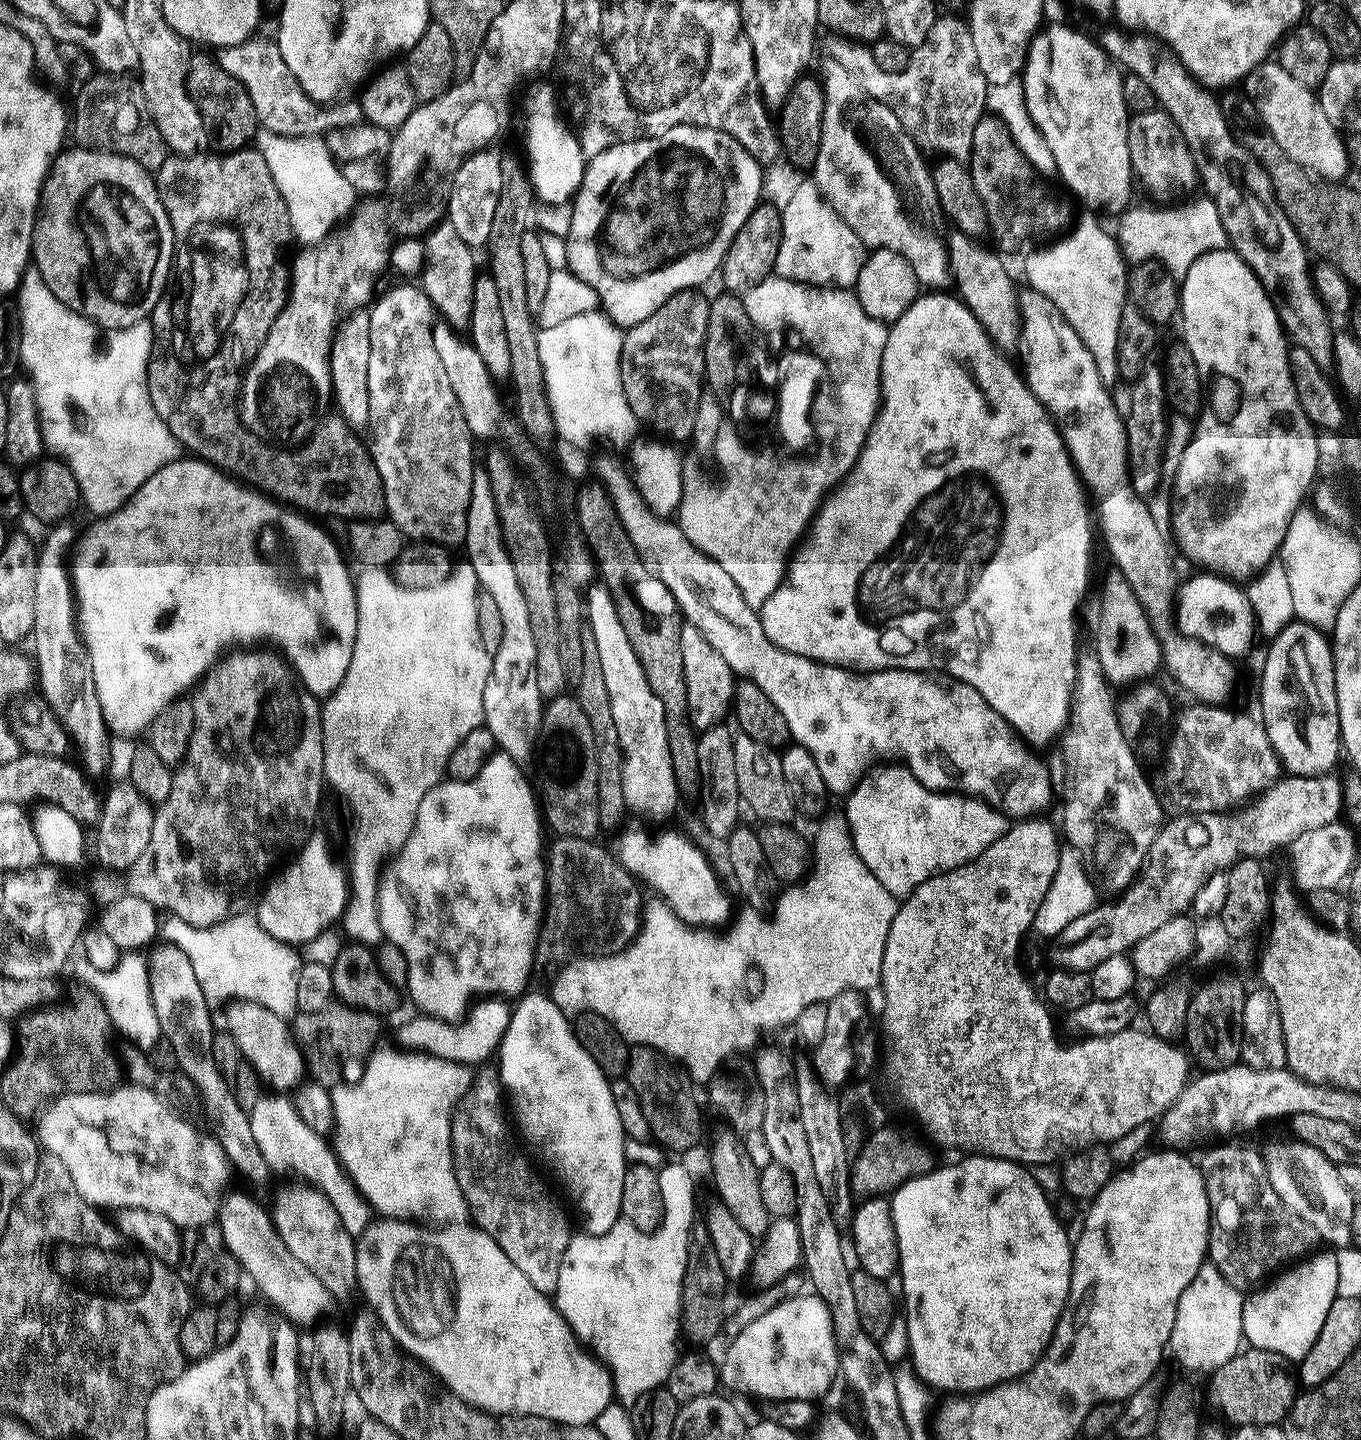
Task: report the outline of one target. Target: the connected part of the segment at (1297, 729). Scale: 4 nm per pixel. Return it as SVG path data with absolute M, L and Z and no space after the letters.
M1288 623L1277 633L1264 660L1264 673L1260 676L1259 719L1276 751L1283 771L1293 776L1322 776L1333 771L1336 759L1342 756L1340 719L1336 701L1336 662L1334 648L1323 631L1309 624Z

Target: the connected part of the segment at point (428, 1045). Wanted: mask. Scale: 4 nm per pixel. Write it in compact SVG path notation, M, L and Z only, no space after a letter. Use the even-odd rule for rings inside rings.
M488 998L477 1003L459 1022L437 1020L435 1016L416 1014L400 1028L400 1044L409 1048L412 1054L423 1054L438 1060L449 1060L465 1066L480 1066L497 1053L508 1023L512 1017L512 1008L503 999ZM477 1007L477 1008L476 1008ZM476 1008L476 1009L475 1009ZM484 1060L484 1061L483 1061Z

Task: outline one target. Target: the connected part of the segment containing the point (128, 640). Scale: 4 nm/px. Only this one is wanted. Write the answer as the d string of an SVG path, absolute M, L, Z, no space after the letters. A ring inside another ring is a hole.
M177 458L172 463L162 466L146 483L142 485L123 508L119 508L110 515L97 519L96 525L77 539L74 551L70 556L70 581L74 593L74 607L76 610L76 627L80 631L80 639L83 640L86 650L92 659L94 670L94 686L98 690L98 702L102 706L104 720L108 724L108 731L113 737L136 736L145 731L148 725L154 722L154 718L166 705L173 700L183 697L188 687L191 689L203 677L204 673L215 663L214 657L228 642L238 640L248 642L250 640L273 640L275 647L286 657L287 663L294 669L301 685L311 695L317 698L327 698L338 690L338 686L346 678L346 670L350 666L350 658L354 654L354 638L358 626L358 614L356 613L356 585L353 573L348 573L336 544L316 524L307 520L309 517L299 516L296 510L285 510L277 501L264 496L252 486L245 486L235 479L229 478L219 468L199 458L184 460ZM275 524L281 524L288 528L288 536L292 544L300 553L292 560L293 576L284 580L280 568L272 560L267 560L260 552L252 552L252 536L260 531L272 528Z

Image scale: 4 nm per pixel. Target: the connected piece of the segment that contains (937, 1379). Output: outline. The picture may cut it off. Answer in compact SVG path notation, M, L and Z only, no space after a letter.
M1002 1160L1000 1172L986 1172L986 1164L976 1164L976 1180L952 1180L950 1172L943 1166L935 1167L932 1172L936 1175L936 1180L928 1180L925 1176L914 1177L905 1181L890 1196L896 1240L902 1248L908 1244L916 1244L916 1273L904 1288L908 1295L906 1319L910 1330L910 1362L929 1389L952 1388L948 1390L956 1394L975 1394L1023 1376L1044 1355L1046 1342L1051 1340L1052 1331L1056 1329L1060 1315L1064 1312L1064 1305L1068 1303L1073 1241L1070 1236L1068 1240L1059 1218L1048 1205L1047 1194L1040 1189L1039 1182L1031 1176L1027 1167L1020 1172L1008 1172L1008 1160Z

